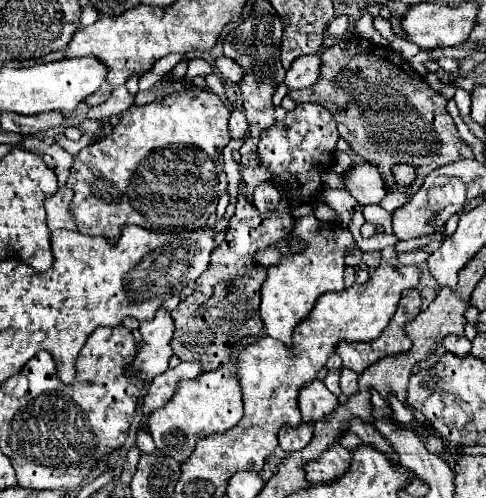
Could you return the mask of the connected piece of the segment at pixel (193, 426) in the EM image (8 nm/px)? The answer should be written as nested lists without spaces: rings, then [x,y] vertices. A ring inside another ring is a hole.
[[[222,366],[214,372],[202,374],[198,380],[180,382],[180,388],[174,394],[174,398],[166,406],[158,408],[158,412],[152,412],[148,424],[156,448],[182,464],[194,452],[198,438],[214,432],[226,432],[232,426],[236,426],[242,416],[244,416],[244,402],[236,370],[230,366]]]

